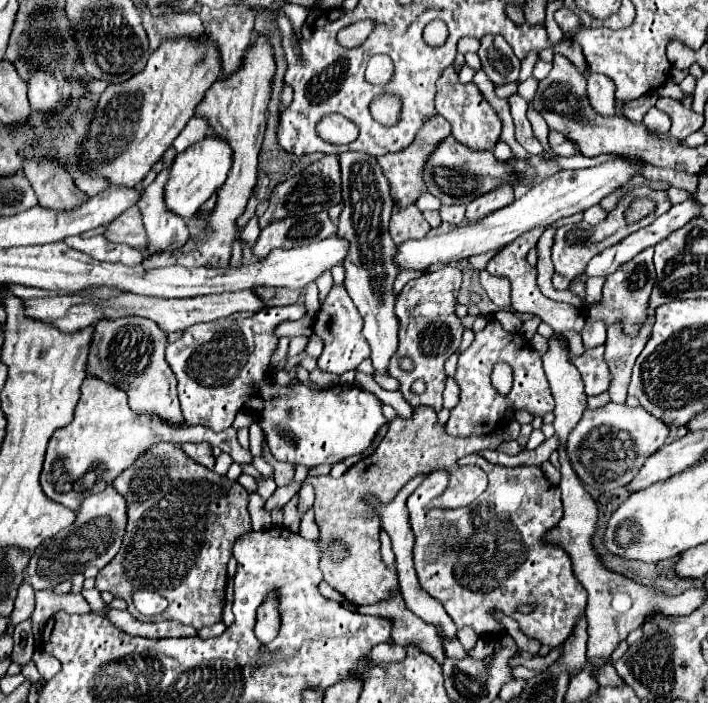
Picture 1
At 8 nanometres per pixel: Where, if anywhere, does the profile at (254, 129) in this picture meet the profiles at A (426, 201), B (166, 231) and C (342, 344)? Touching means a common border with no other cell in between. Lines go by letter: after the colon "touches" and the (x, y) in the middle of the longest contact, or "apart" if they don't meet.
A: apart
B: touches (171, 250)
C: apart

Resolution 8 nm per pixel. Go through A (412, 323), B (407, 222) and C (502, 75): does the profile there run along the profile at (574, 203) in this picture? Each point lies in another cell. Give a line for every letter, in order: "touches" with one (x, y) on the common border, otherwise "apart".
A: touches (444, 264)
B: touches (411, 238)
C: apart

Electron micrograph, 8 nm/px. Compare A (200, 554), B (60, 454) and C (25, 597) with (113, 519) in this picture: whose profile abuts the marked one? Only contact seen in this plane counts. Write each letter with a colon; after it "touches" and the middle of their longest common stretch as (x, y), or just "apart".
A: touches (126, 523)
B: touches (93, 493)
C: touches (31, 586)

